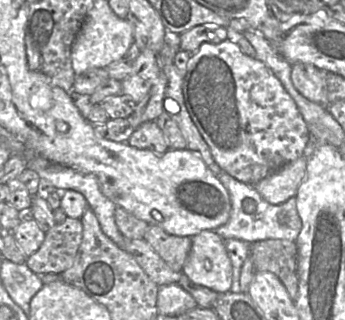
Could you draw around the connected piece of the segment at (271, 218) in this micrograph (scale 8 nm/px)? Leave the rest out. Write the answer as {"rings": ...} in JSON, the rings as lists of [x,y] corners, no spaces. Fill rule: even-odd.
{"rings":[[[221,172],[217,177],[227,189],[231,201],[229,220],[214,230],[224,240],[233,238],[253,243],[266,239],[295,241],[298,238],[302,229],[302,220],[297,212],[296,197],[291,197],[284,203],[273,205],[264,200],[254,186],[235,179],[227,172]],[[248,198],[253,199],[256,206],[251,213],[247,213],[243,209],[243,201]]]}

